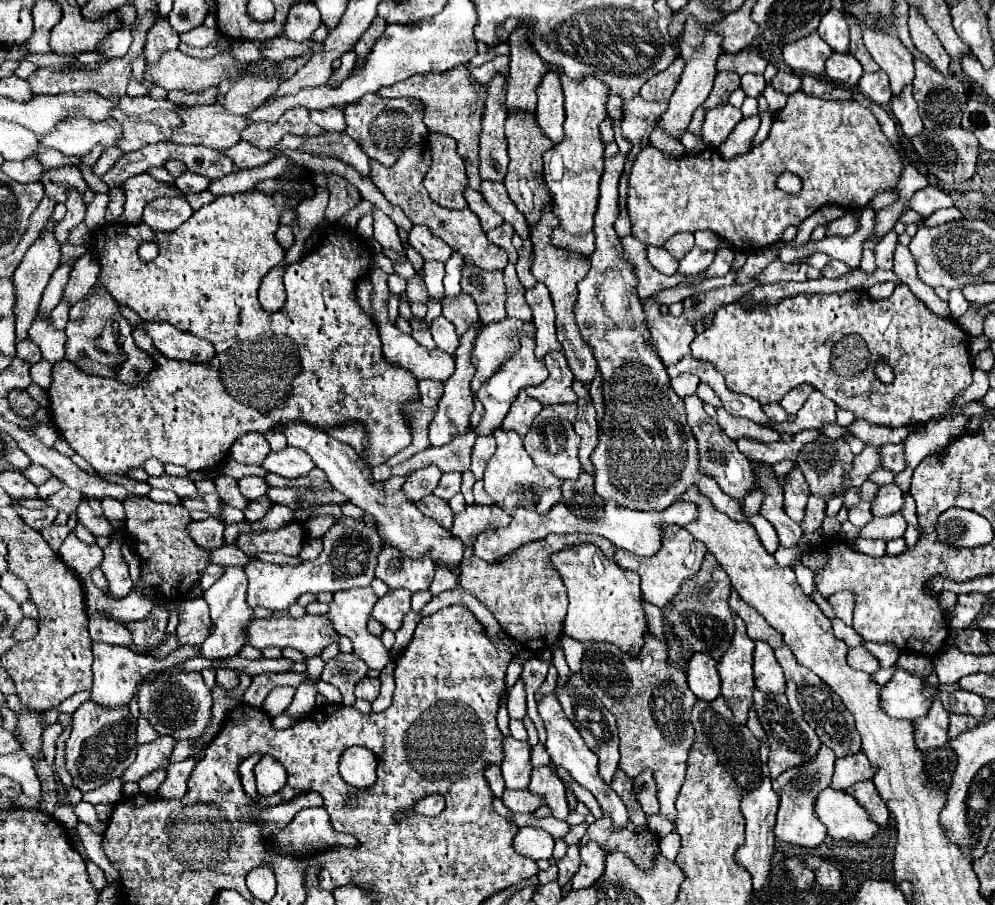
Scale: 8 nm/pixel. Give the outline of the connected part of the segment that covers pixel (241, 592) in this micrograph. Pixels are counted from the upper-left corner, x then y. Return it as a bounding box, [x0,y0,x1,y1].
[201,567,253,659]

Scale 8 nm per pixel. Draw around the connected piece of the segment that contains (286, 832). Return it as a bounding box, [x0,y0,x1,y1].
[269,807,359,855]

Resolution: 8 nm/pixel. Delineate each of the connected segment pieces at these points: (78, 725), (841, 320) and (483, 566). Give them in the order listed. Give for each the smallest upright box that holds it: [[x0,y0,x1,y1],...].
[[65,701,135,793],[691,285,973,427],[459,535,615,651]]

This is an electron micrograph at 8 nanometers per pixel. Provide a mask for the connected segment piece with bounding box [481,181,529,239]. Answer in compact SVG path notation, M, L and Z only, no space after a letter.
M483 181L481 183L481 193L485 197L485 201L491 205L491 209L495 209L507 223L513 225L515 233L523 239L529 237L529 225L525 215L515 207L515 203L509 199L507 189L503 183L491 183L491 181Z

